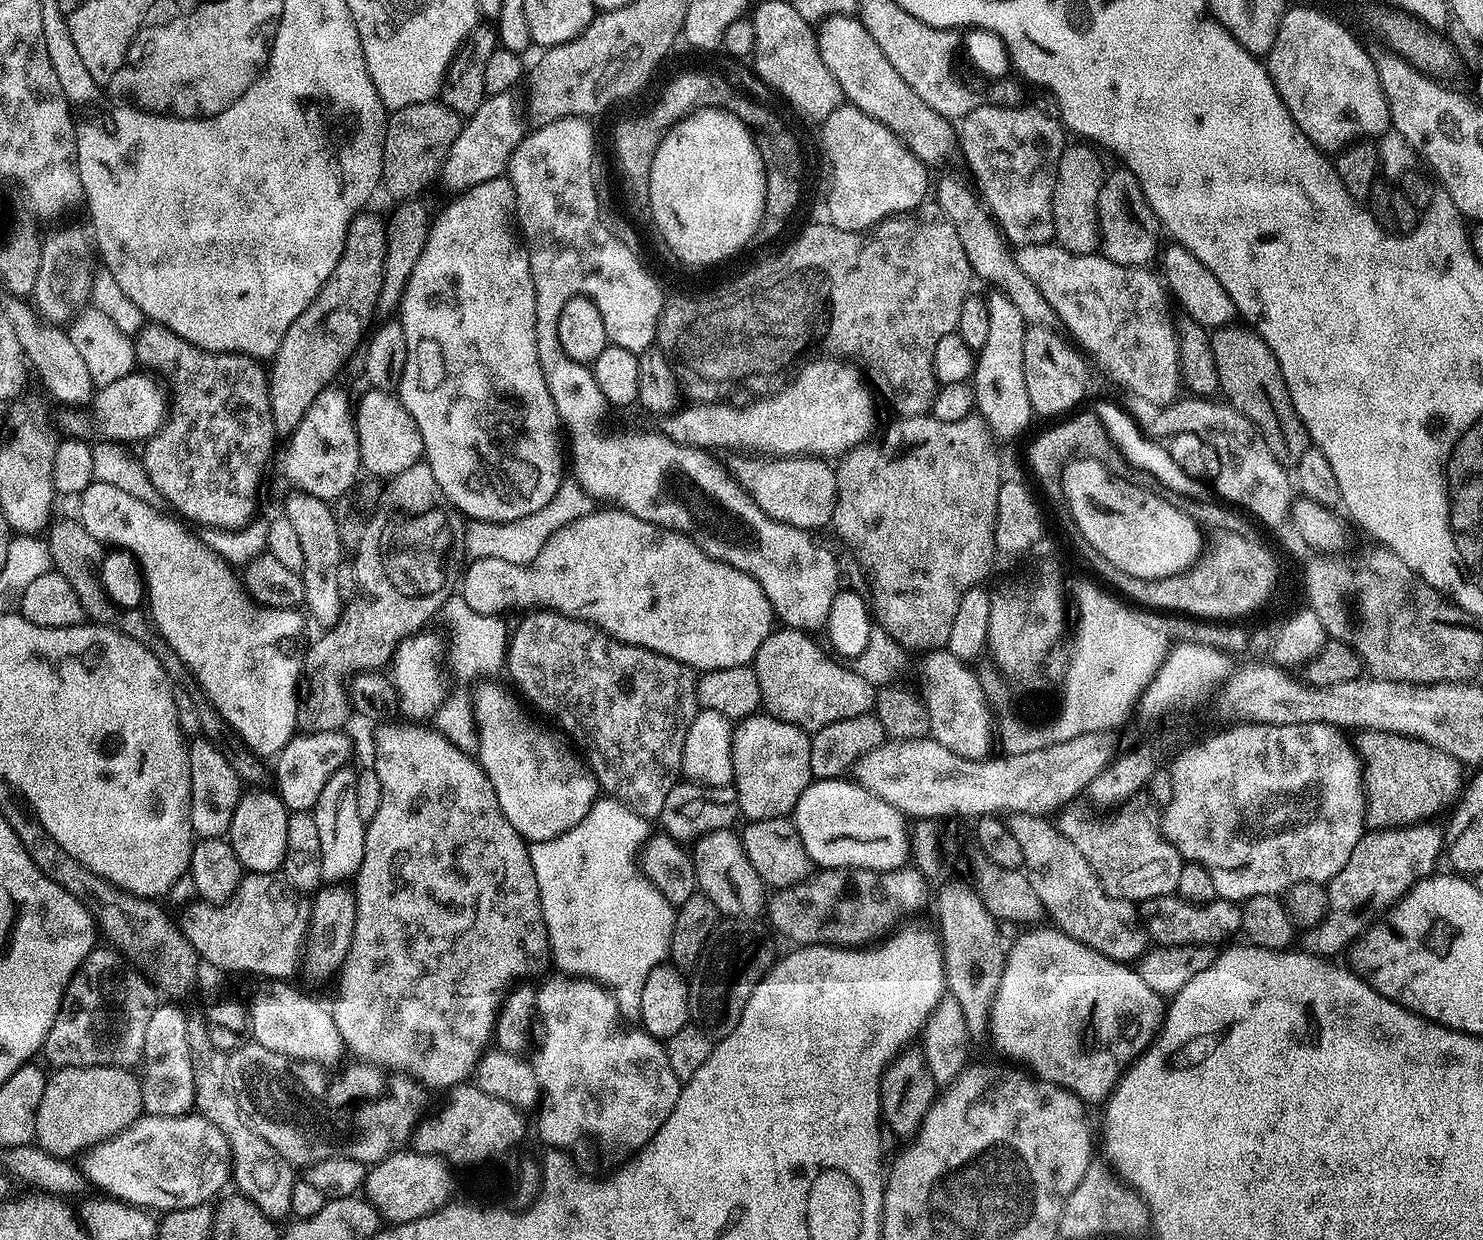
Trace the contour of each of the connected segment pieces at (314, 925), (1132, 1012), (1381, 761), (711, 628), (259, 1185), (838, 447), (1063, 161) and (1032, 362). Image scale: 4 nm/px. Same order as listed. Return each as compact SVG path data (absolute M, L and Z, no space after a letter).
M338 883L321 887L311 900L308 908L308 932L302 947L302 974L304 970L306 979L320 984L331 976L333 979L344 965L354 930L356 897L351 887Z
M1055 926L1044 927L1021 931L1024 933L1013 944L1011 941L1004 957L1002 980L998 982L992 1008L988 1011L987 1035L992 1036L1002 1055L1012 1059L1009 1061L1031 1070L1041 1080L1070 1090L1085 1105L1103 1105L1120 1077L1160 1033L1166 1000L1142 982L1135 967L1106 958Z
M1365 732L1355 737L1354 747L1362 761L1364 769L1364 823L1369 829L1410 828L1414 824L1435 821L1439 812L1447 813L1459 801L1466 784L1465 765L1450 754L1416 740L1412 736L1403 736L1393 732Z
M604 506L599 510L593 510L582 518L578 518L562 526L548 539L538 550L536 556L531 557L527 562L515 564L506 562L502 558L482 558L481 560L472 560L471 563L463 569L462 584L464 588L462 595L471 609L480 614L500 616L508 612L511 608L524 608L523 610L547 610L549 612L560 612L564 616L569 616L575 620L585 620L588 624L593 624L607 636L613 636L616 640L621 640L624 644L636 644L639 648L645 648L651 652L657 652L663 656L674 658L680 664L686 664L693 670L711 670L713 668L742 668L751 665L756 659L758 646L774 630L774 613L762 586L750 578L742 570L734 570L734 566L718 562L714 558L706 555L689 536L683 536L680 532L671 532L668 528L660 528L657 524L646 522L634 514L624 512L615 506Z
M203 1015L192 1016L186 1026L186 1034L190 1046L190 1066L194 1070L195 1111L210 1122L214 1122L214 1126L218 1126L218 1130L222 1130L222 1134L227 1138L232 1151L231 1179L240 1187L237 1188L239 1195L250 1198L250 1202L254 1202L254 1206L258 1206L258 1210L262 1210L262 1214L266 1214L273 1222L280 1222L283 1216L287 1217L290 1213L290 1190L294 1190L294 1182L298 1178L297 1173L292 1173L295 1172L293 1165L288 1164L286 1158L282 1158L282 1154L278 1154L278 1150L274 1150L274 1146L270 1146L270 1142L262 1138L262 1134L253 1130L238 1110L238 1098L234 1098L234 1086L230 1082L228 1053L214 1046L212 1029L209 1028L207 1019Z
M824 358L828 360L812 360L788 385L785 386L781 392L776 392L773 396L768 396L765 400L753 399L751 403L748 403L742 408L735 408L734 405L729 402L723 402L723 404L692 404L681 407L679 410L663 417L662 431L664 435L669 436L674 442L678 442L682 446L690 446L691 448L702 448L705 450L712 450L716 448L741 448L739 451L744 454L763 454L768 458L783 458L785 456L818 456L821 458L835 458L843 457L844 453L849 448L857 448L859 444L865 443L869 439L868 436L872 432L872 423L875 422L876 416L872 413L872 392L873 389L866 383L865 377L862 375L861 369L855 368L855 363L845 362L840 358Z
M1084 142L1072 143L1065 147L1056 171L1054 198L1052 199L1054 230L1056 231L1054 240L1060 247L1074 254L1091 256L1100 248L1098 190L1102 190L1102 182L1106 173L1102 162L1098 162L1098 151L1095 147Z
M1047 323L1025 327L1026 342L1022 349L1022 370L1026 378L1026 394L1030 394L1033 413L1037 417L1060 418L1081 407L1080 399L1088 392L1089 361L1059 331L1056 333L1048 327Z

